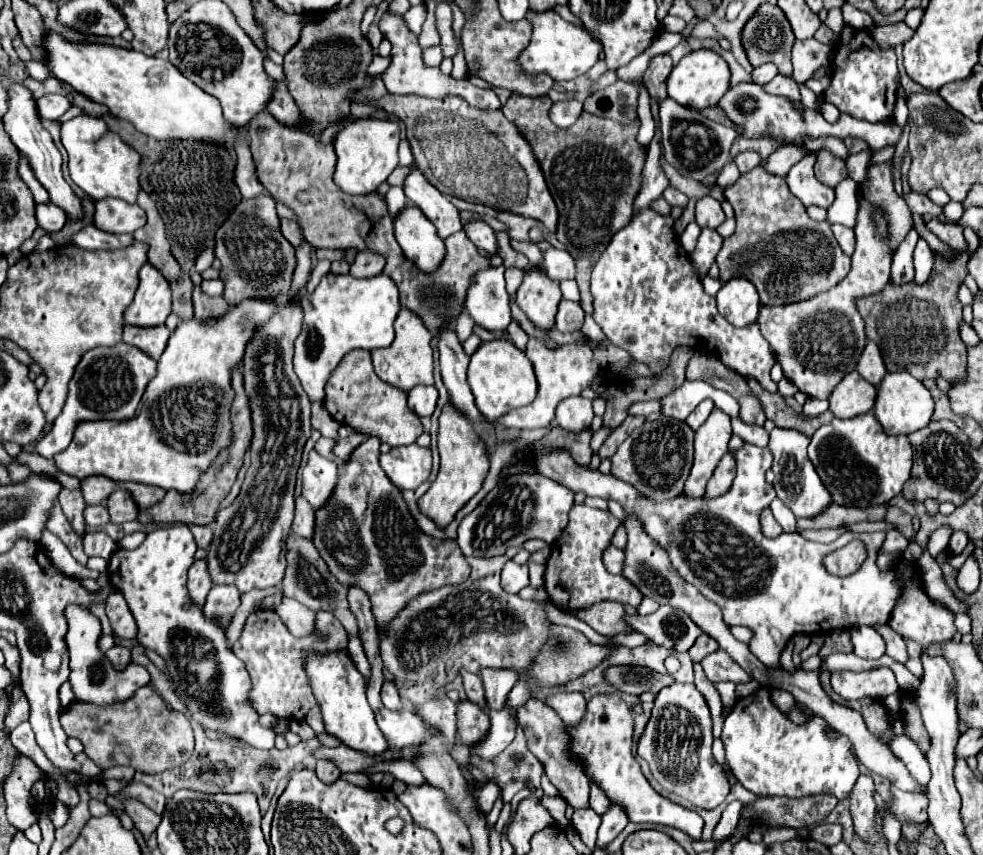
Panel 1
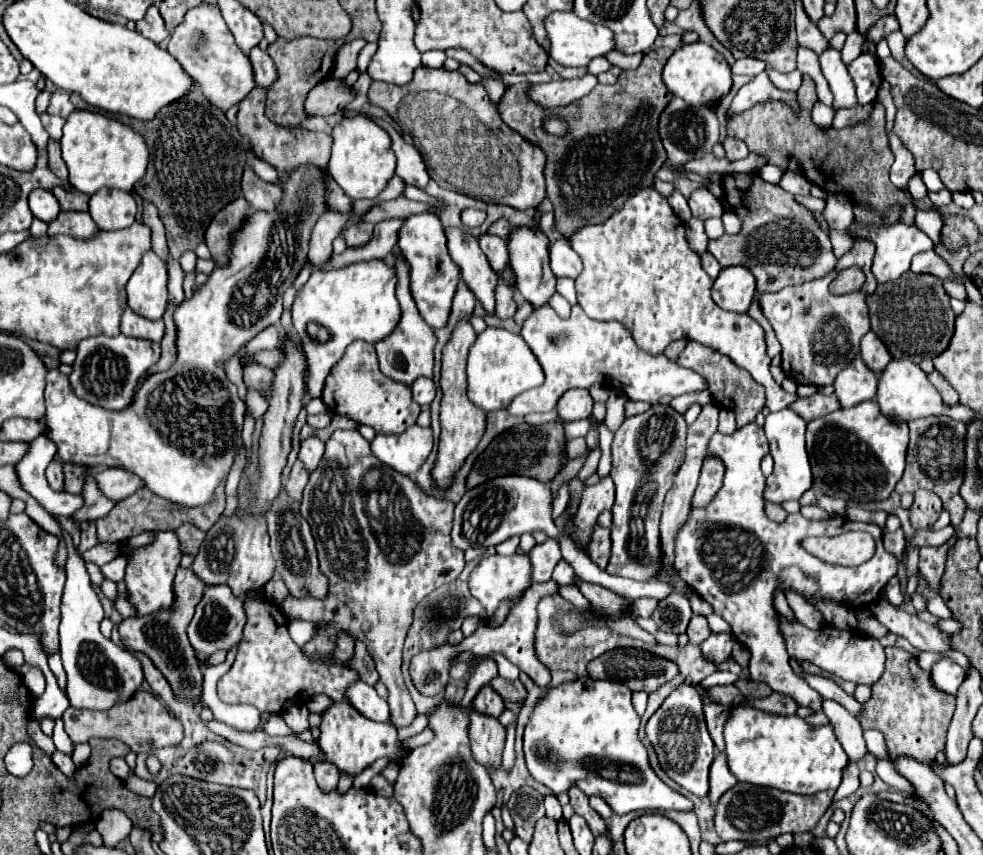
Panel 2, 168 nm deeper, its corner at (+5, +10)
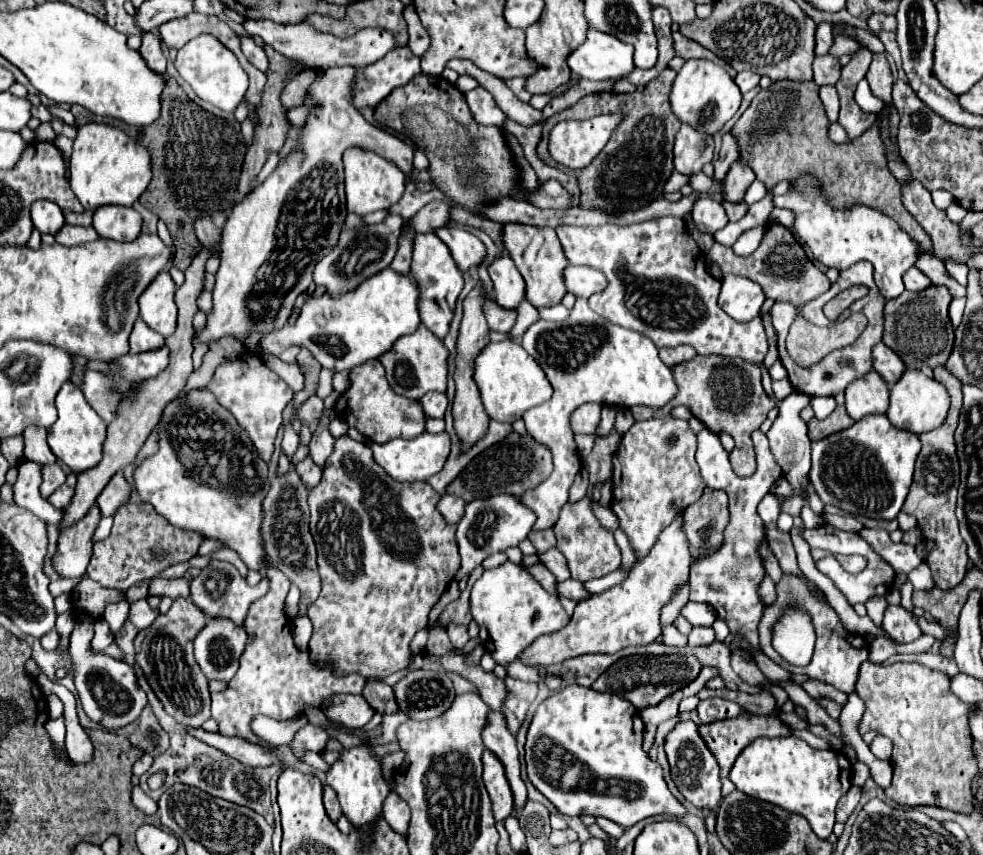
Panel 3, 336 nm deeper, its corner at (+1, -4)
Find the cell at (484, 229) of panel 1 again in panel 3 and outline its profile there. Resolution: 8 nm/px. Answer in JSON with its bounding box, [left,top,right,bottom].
[488,255,524,307]

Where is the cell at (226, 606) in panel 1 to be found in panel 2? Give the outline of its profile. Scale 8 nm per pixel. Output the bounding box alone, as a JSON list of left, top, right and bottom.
[188,585,246,657]

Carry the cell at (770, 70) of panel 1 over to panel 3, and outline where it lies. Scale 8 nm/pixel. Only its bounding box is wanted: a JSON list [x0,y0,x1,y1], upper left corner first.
[734,71,760,93]

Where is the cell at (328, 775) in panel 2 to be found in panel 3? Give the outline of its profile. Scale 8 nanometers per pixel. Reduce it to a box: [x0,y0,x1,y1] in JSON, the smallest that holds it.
[324,785,342,821]

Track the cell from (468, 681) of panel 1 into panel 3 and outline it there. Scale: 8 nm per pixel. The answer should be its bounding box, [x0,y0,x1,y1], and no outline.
[448,625,468,651]

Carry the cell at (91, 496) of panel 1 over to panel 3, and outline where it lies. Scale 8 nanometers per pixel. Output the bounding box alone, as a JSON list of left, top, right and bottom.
[48,473,76,509]

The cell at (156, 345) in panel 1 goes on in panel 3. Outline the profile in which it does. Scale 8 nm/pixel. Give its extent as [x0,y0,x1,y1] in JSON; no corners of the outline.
[130,319,164,353]

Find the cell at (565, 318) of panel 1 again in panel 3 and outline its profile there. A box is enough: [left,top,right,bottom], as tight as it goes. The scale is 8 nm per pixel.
[540,303,570,321]

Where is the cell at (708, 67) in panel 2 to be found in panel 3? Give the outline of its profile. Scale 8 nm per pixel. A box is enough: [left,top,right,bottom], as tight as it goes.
[670,59,742,135]

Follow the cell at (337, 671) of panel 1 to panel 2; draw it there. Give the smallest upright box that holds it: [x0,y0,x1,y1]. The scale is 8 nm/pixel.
[320,703,402,779]

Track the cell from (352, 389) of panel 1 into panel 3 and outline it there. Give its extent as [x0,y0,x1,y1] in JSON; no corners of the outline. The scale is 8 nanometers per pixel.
[334,359,426,443]

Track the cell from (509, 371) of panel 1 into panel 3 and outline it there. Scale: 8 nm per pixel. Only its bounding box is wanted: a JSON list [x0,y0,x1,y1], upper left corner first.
[474,341,552,423]

